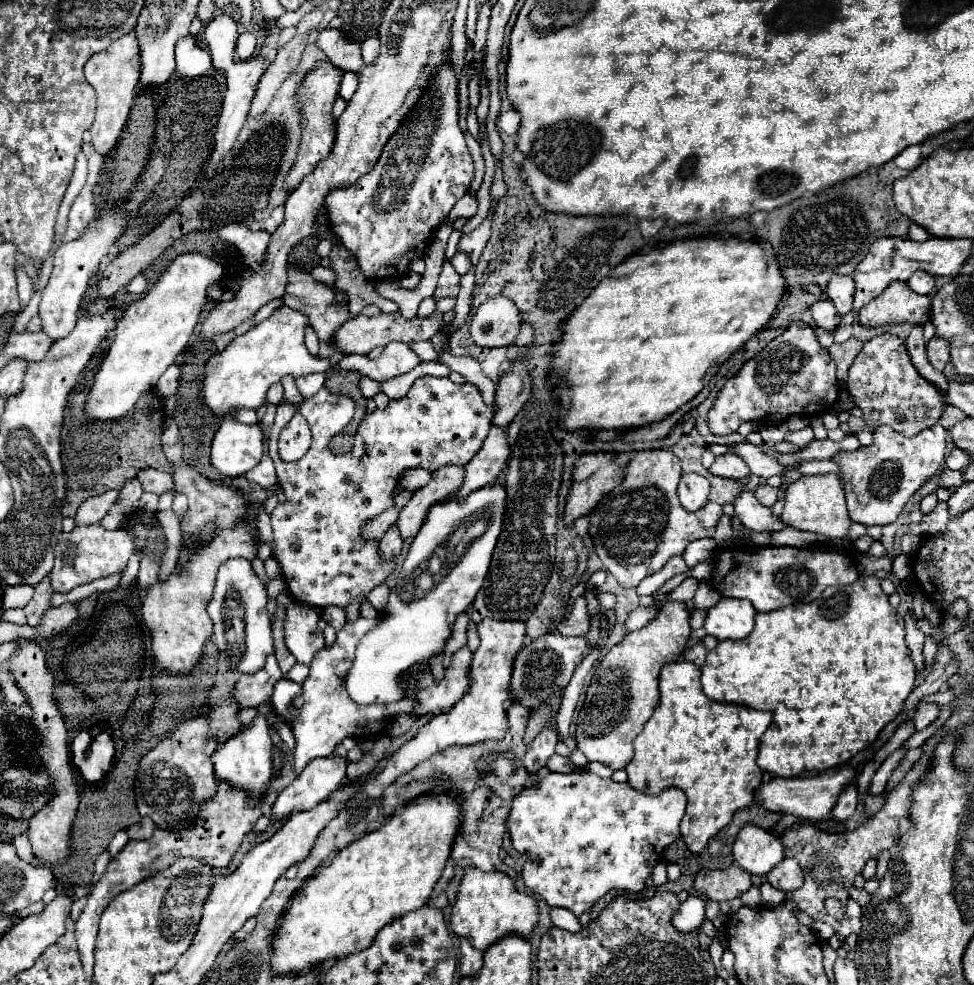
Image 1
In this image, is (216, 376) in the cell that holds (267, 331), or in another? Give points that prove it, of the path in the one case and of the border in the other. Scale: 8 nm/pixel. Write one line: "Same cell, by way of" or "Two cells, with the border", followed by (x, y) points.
Same cell, by way of (234, 366)

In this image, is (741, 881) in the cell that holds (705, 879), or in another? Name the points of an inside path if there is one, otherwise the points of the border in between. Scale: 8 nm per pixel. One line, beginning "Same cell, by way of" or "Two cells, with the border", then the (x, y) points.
Same cell, by way of (723, 877)

